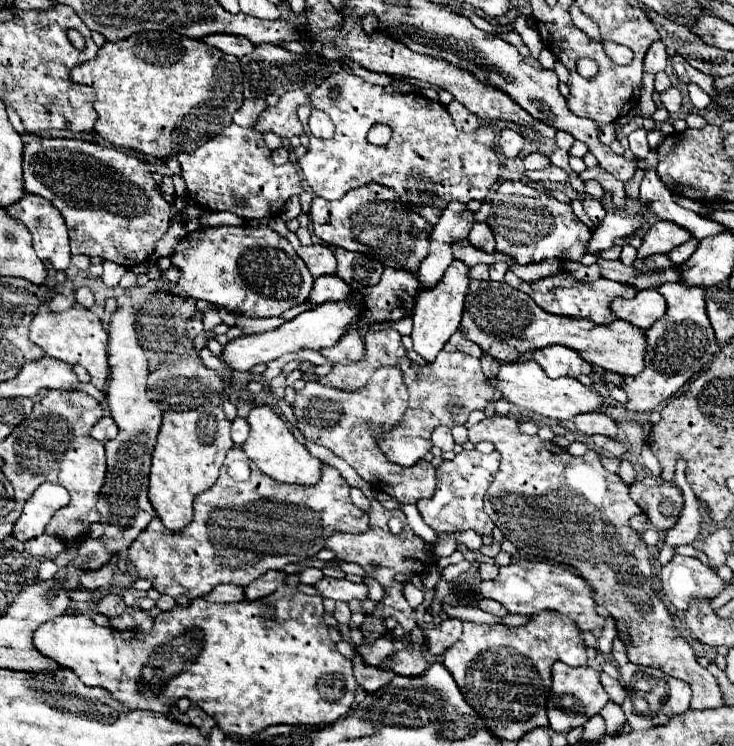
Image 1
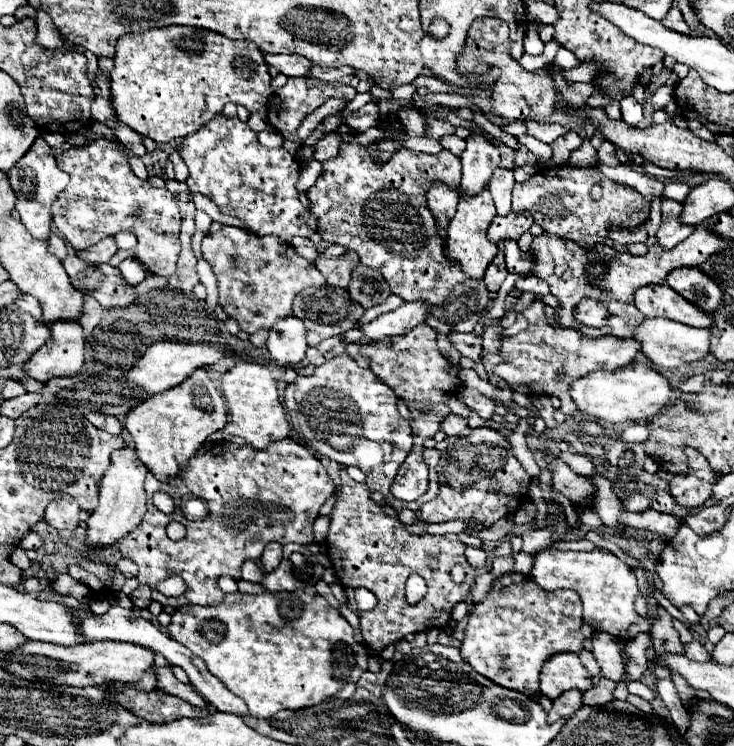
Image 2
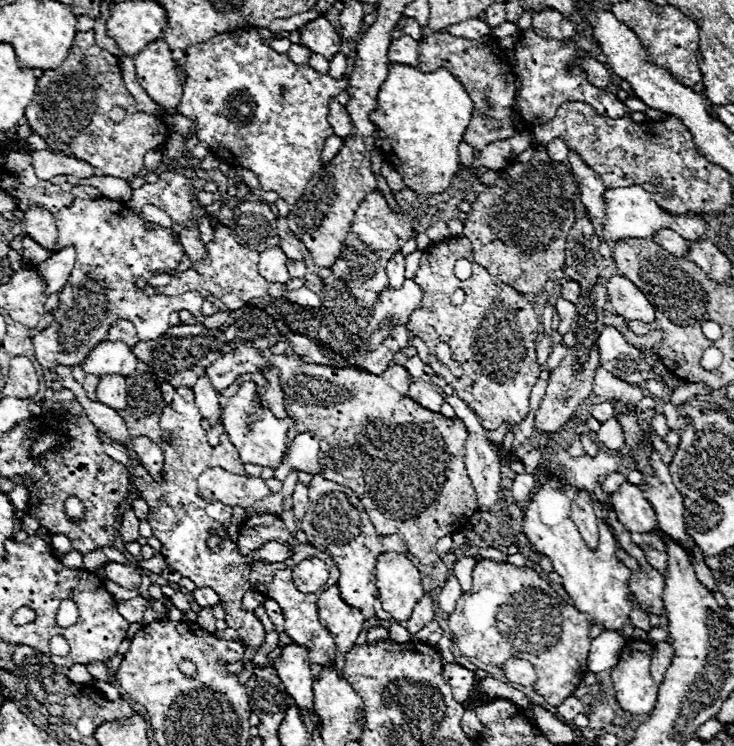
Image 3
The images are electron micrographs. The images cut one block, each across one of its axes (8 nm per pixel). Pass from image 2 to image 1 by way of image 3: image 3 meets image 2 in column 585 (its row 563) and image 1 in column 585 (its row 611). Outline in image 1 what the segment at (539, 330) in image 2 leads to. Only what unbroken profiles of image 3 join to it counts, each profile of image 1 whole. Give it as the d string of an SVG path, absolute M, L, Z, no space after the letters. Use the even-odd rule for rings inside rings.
M548 346L544 350L528 354L528 358L536 360L550 378L560 378L560 376L578 378L582 374L592 374L592 364L586 362L580 356L580 352L568 346Z

